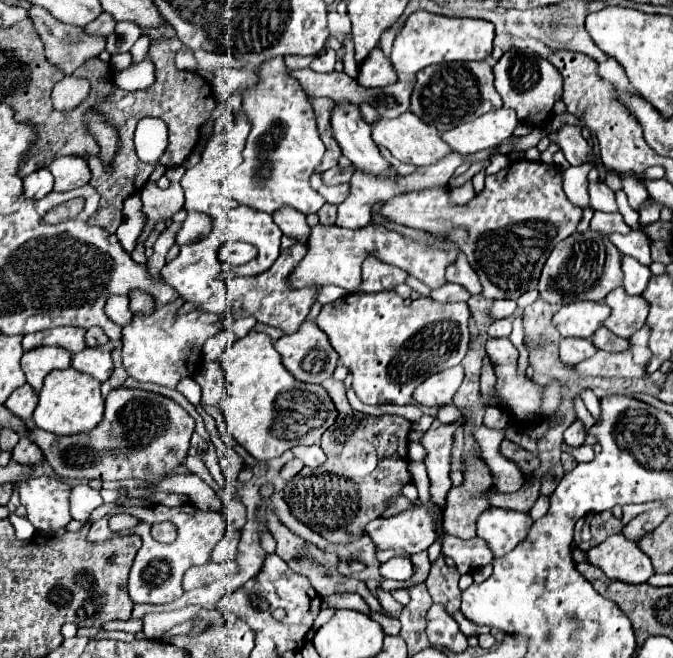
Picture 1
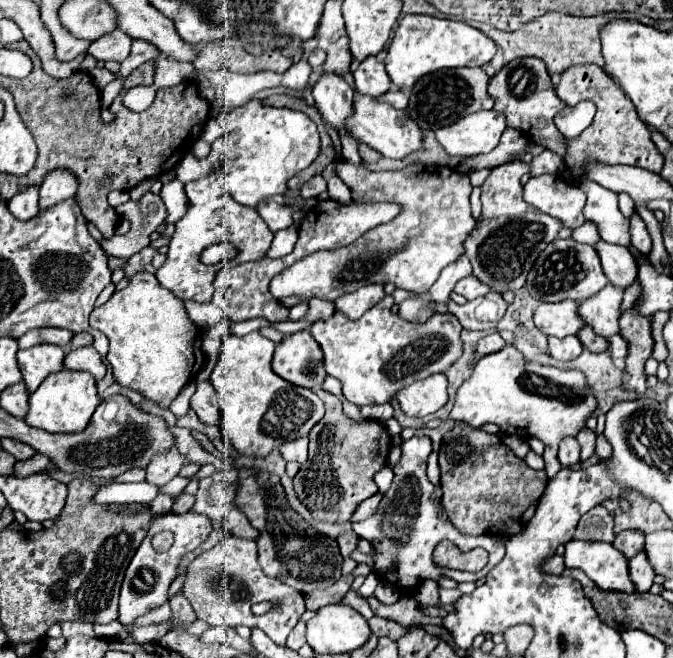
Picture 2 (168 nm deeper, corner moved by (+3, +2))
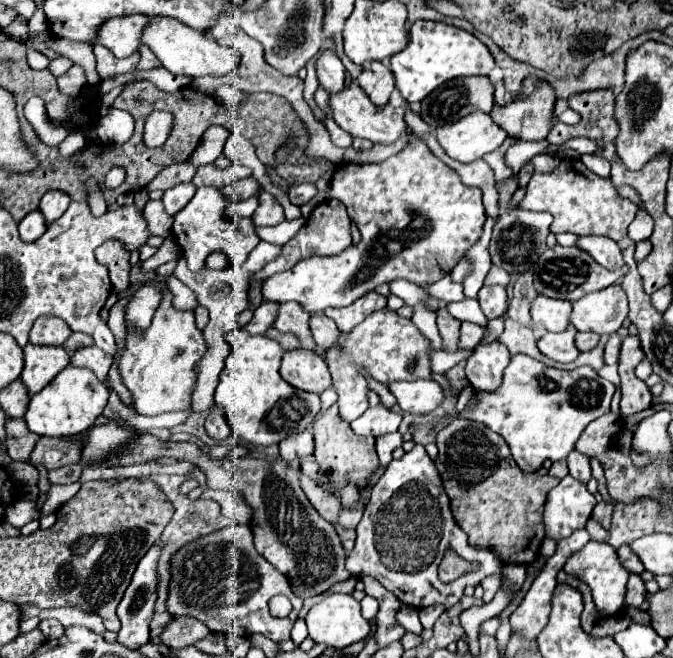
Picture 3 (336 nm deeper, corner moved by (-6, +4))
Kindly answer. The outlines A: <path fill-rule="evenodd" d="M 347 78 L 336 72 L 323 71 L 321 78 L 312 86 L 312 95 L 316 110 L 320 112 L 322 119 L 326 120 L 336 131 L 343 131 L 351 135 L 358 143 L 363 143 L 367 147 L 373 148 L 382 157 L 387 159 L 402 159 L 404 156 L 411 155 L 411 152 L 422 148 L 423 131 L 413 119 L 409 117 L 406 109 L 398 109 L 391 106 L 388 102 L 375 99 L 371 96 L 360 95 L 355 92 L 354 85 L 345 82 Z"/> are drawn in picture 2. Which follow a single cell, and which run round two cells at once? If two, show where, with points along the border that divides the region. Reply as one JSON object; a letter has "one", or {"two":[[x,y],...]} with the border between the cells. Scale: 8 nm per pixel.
{"A":{"two":[[356,93],[353,96],[351,113],[345,121],[347,132]]}}

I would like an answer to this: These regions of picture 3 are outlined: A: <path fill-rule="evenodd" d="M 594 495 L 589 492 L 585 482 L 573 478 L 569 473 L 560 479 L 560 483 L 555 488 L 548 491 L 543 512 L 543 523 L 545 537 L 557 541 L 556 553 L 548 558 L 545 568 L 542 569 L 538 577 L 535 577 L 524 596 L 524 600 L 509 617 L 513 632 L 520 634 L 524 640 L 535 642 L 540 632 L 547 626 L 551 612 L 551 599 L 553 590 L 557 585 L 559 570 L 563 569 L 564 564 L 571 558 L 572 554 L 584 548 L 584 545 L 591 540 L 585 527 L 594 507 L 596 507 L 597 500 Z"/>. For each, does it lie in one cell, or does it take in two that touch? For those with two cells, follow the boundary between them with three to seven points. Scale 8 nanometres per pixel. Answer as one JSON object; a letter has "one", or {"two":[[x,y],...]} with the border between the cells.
{"A":{"two":[[584,529],[578,529],[570,536],[557,541]]}}

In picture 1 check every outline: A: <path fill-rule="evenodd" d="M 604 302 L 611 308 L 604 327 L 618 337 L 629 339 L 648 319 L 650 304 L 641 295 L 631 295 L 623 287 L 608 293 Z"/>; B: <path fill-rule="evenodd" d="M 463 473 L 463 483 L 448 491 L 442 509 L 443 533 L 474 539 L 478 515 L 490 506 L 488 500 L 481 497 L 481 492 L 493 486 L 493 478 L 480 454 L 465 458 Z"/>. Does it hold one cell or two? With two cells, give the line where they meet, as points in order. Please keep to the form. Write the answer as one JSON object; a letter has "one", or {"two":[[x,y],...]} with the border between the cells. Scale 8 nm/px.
{"A":"one","B":"one"}

